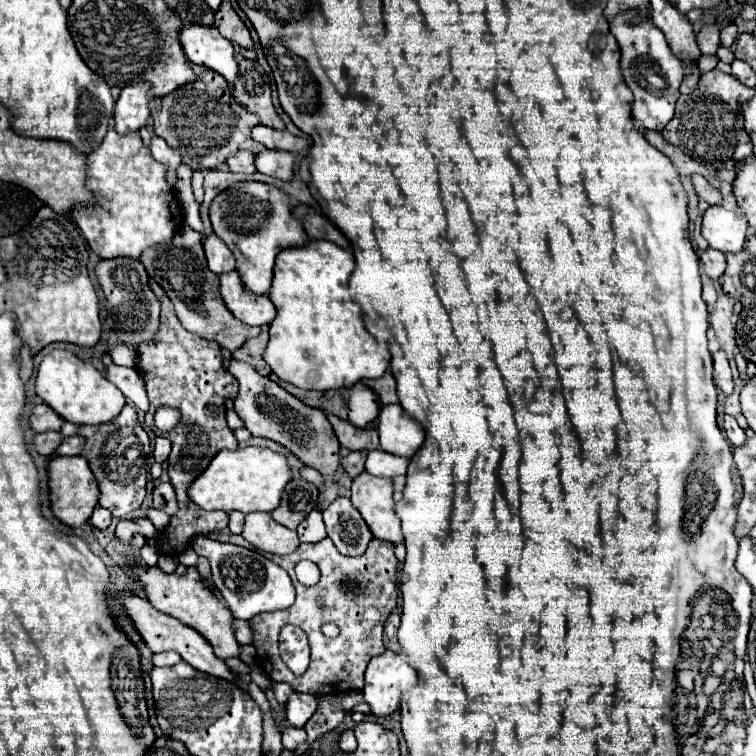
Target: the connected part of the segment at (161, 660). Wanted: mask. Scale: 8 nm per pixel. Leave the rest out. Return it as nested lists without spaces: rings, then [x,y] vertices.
[[[160,652],[160,654],[154,654],[152,662],[156,666],[172,666],[172,664],[178,664],[182,658],[178,652]]]

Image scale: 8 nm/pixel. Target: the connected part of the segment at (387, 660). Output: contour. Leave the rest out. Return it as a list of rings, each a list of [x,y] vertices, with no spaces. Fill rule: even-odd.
[[[386,650],[368,662],[362,694],[374,716],[390,716],[398,710],[402,692],[416,684],[418,674],[408,664],[408,656],[404,656],[404,652]]]

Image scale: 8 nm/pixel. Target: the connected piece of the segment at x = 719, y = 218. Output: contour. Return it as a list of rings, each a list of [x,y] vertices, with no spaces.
[[[708,206],[702,222],[702,236],[708,240],[710,248],[724,254],[740,252],[744,248],[748,222],[742,214],[726,210],[722,206]]]

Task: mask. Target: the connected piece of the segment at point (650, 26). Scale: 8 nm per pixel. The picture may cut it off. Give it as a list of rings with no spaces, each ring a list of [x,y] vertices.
[[[638,10],[620,12],[610,22],[610,34],[616,38],[622,60],[620,70],[626,86],[632,90],[632,118],[638,126],[648,130],[662,130],[674,116],[674,104],[680,96],[678,88],[684,80],[684,62],[676,58],[664,38],[664,34],[654,26],[652,16],[642,16]]]

